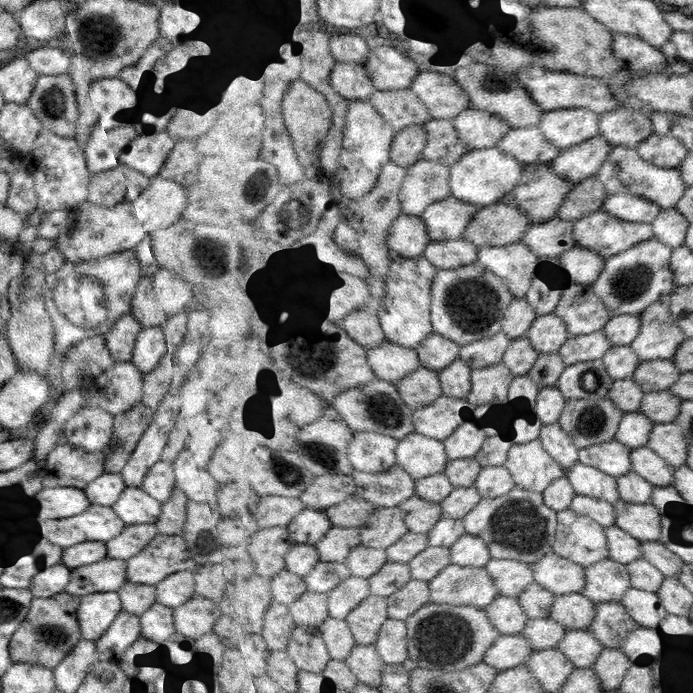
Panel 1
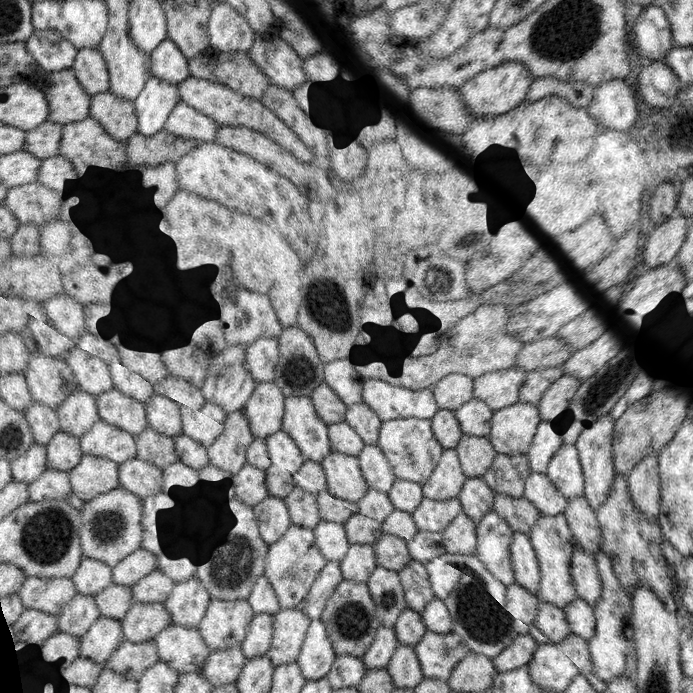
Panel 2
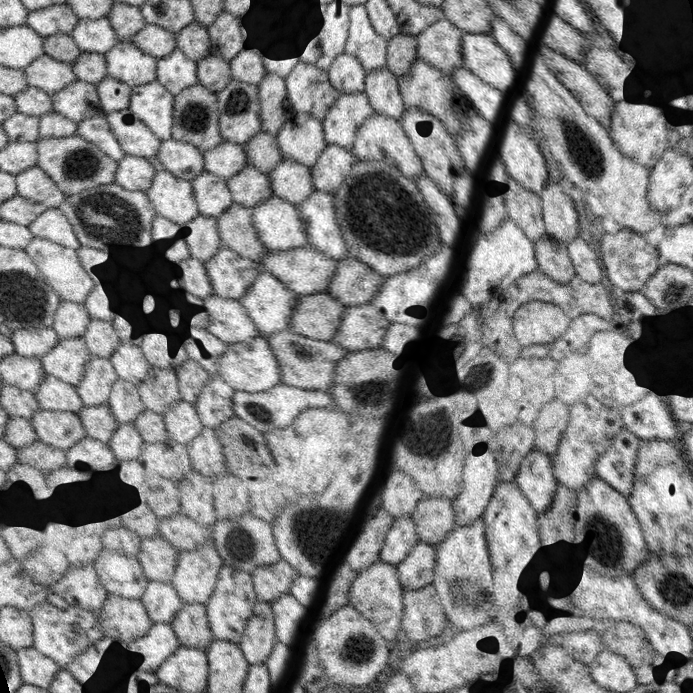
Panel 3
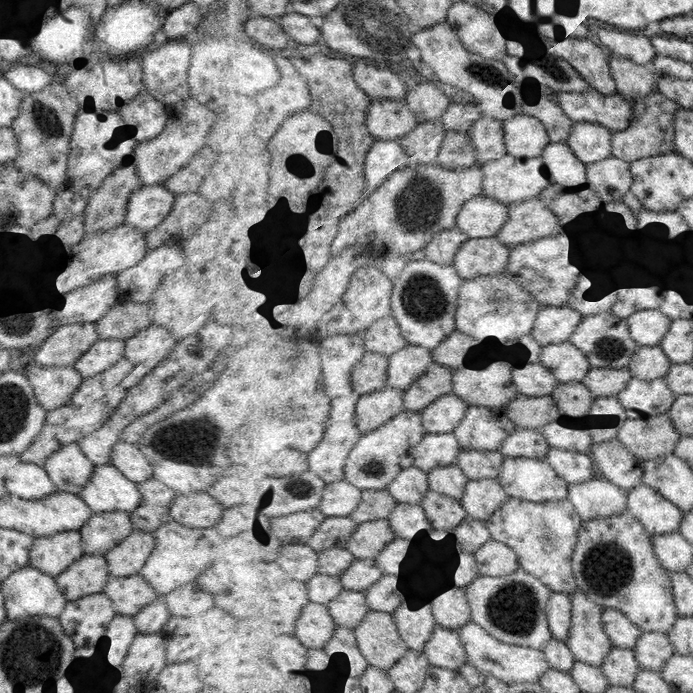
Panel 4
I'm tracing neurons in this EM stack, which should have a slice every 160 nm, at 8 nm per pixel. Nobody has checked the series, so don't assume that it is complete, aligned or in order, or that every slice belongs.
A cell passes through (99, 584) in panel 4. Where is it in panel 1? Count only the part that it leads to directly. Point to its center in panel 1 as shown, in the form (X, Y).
(107, 575)

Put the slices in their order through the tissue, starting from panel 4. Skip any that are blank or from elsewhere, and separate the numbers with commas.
4, 3, 1, 2

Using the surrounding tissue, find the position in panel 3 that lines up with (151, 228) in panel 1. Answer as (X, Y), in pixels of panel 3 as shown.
(464, 486)

